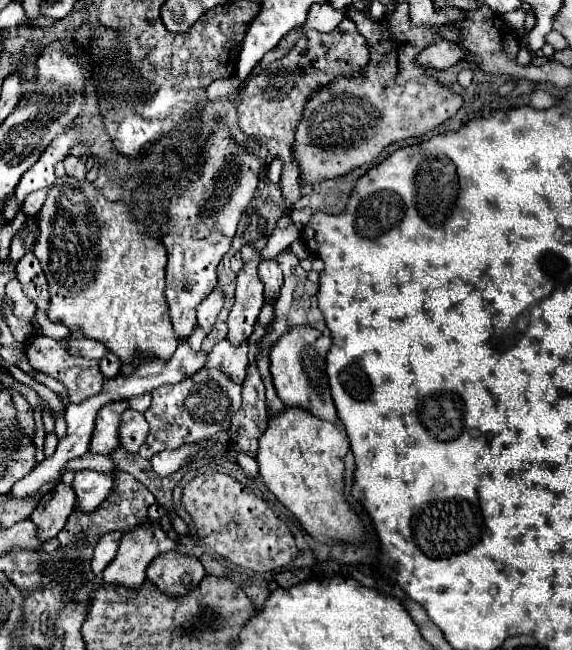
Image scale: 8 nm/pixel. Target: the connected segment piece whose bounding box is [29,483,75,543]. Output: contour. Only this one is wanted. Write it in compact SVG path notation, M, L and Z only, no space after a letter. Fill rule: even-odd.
M59 483L45 497L43 511L33 511L29 517L37 527L39 541L45 543L45 541L57 537L57 533L63 529L63 525L65 525L67 517L73 513L73 509L75 509L75 491L69 485Z

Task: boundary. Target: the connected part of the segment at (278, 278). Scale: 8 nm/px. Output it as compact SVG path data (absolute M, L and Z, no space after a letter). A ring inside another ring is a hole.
M261 261L259 265L259 279L265 285L265 301L275 303L279 297L279 289L283 285L283 273L277 261Z

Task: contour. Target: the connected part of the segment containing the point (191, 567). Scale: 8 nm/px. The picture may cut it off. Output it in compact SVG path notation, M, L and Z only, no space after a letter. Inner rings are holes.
M177 549L157 555L147 569L147 579L155 581L155 585L167 595L189 593L205 575L207 573L197 555L181 553Z

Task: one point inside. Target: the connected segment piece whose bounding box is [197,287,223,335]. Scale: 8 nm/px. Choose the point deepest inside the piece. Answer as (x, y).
(208, 310)

